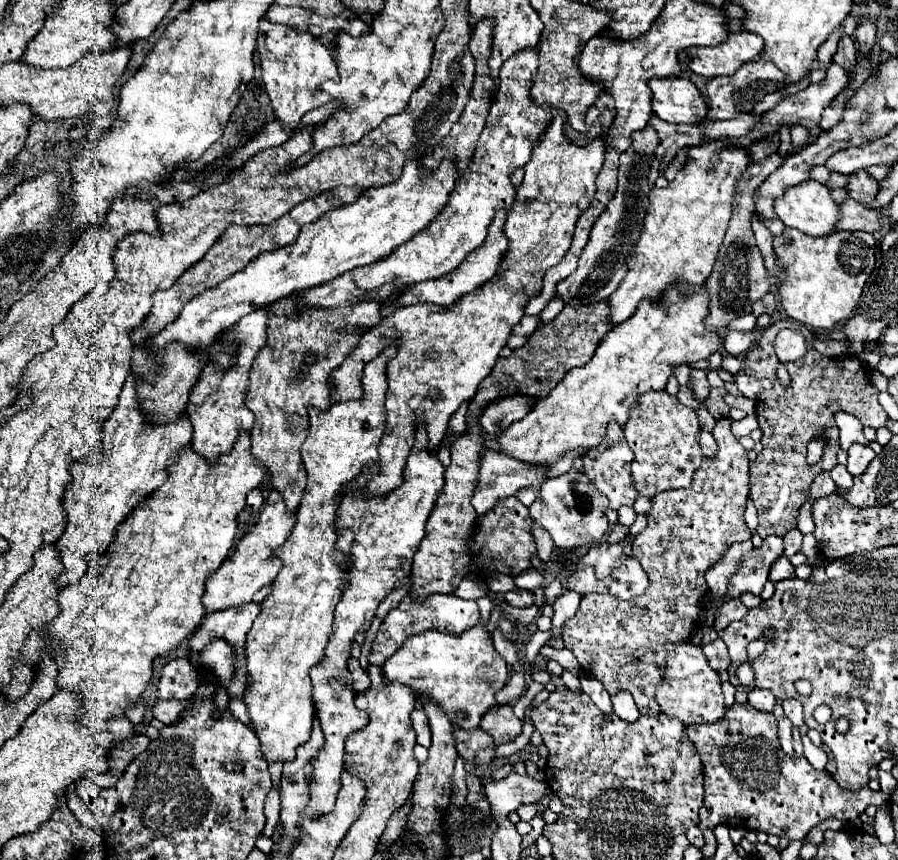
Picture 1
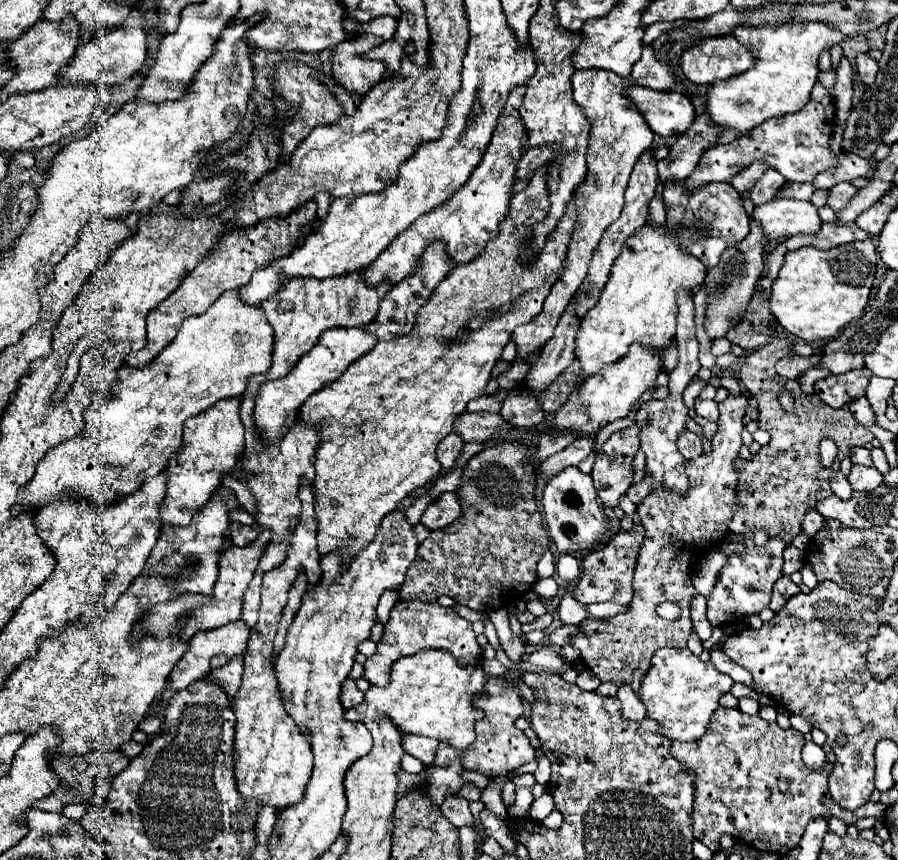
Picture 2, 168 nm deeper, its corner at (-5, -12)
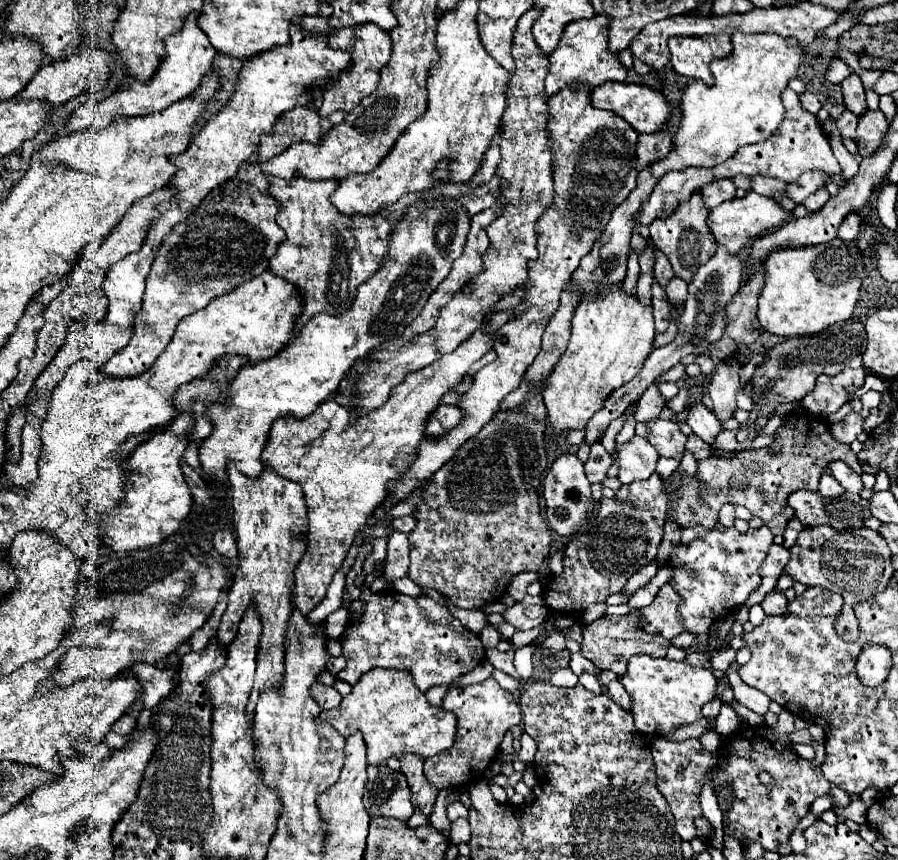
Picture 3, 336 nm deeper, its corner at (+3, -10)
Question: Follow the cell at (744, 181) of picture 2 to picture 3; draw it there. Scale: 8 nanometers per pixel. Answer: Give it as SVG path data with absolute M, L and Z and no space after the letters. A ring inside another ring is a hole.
M720 179L720 181L712 181L708 185L702 187L702 195L706 201L708 209L714 209L716 205L736 197L736 185L732 179Z

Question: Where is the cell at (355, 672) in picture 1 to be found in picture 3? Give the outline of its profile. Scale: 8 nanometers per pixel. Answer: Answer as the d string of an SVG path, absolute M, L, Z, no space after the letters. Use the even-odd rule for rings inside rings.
M322 683L312 685L312 697L322 709L336 709L340 707L340 701L342 701L342 695L334 687L322 685Z

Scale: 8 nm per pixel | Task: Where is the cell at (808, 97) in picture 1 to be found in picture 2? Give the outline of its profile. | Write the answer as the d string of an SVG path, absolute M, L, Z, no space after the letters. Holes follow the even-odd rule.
M816 83L808 103L800 113L794 113L792 117L776 117L776 121L764 121L764 125L752 133L752 141L732 141L730 145L716 145L706 149L692 175L682 183L686 189L696 189L706 183L730 181L754 161L762 161L770 169L776 169L784 175L786 181L812 181L816 173L838 165L838 157L832 153L828 143L834 131L834 113L836 109L828 89Z

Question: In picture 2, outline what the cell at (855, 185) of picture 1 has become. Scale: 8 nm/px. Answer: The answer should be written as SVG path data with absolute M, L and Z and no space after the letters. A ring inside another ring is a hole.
M840 183L840 185L834 185L830 189L830 195L828 195L828 207L832 207L834 211L840 211L844 209L844 205L848 205L848 201L852 199L852 195L856 195L856 187L852 187L852 183Z

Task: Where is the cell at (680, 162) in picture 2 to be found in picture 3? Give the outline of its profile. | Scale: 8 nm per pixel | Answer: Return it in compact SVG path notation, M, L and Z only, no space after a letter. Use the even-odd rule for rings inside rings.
M646 167L644 171L638 173L638 185L636 185L636 189L628 195L628 199L624 203L620 203L612 211L608 227L602 231L602 235L600 235L600 239L596 239L592 251L580 261L576 273L572 275L572 279L584 287L582 297L586 293L594 291L592 289L594 283L604 281L606 285L616 285L616 283L620 283L626 277L626 259L628 259L628 253L630 253L630 237L632 237L632 231L634 231L634 215L640 211L642 203L650 197L650 193L652 193L652 189L654 189L656 183L658 183L658 177L654 177L652 169Z

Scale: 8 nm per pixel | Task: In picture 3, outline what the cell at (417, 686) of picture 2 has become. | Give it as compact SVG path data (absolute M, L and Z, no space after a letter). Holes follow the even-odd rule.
M400 669L368 671L342 699L338 709L322 711L318 719L332 723L344 737L362 731L368 747L368 763L372 765L382 765L388 757L400 757L404 751L432 757L450 749L456 741L456 715L430 705L412 675Z

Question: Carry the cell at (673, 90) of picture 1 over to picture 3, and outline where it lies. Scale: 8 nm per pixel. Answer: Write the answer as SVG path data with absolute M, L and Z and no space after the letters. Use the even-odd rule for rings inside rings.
M602 83L592 91L592 105L598 109L614 111L622 119L626 119L638 133L656 133L660 131L672 117L674 105L664 97L660 89L648 85L634 85L634 83Z

